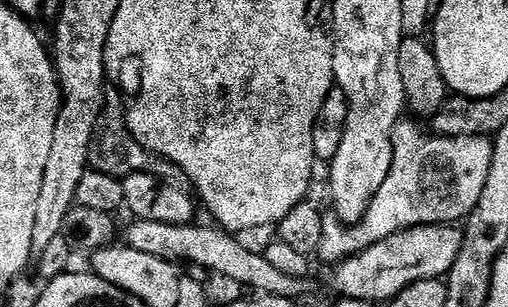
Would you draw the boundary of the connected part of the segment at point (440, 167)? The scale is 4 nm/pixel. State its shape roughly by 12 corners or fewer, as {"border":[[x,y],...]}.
{"border":[[393,129],[365,217],[324,218],[334,265],[410,227],[458,224],[481,201],[492,140]]}

